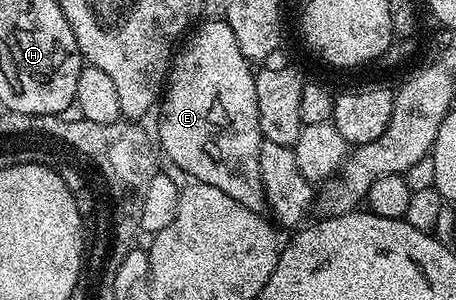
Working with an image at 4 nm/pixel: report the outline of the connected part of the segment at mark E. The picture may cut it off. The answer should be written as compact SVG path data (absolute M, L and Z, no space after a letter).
M203 21L179 45L166 77L159 112L158 134L156 133L159 149L162 152L164 150L182 171L190 175L188 177L197 183L217 187L247 209L261 213L267 207L258 163L264 139L258 126L256 77L251 63L240 51L238 40L227 21Z

